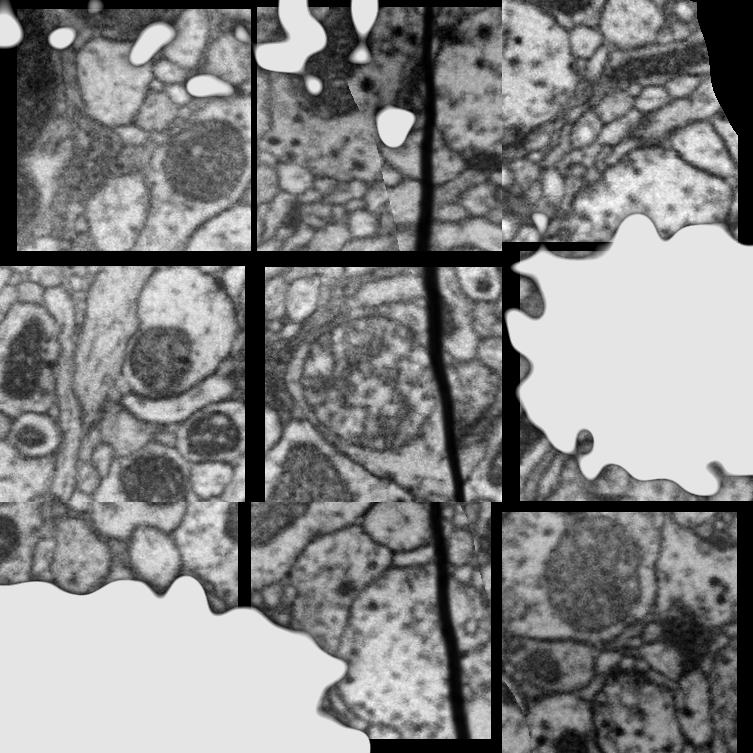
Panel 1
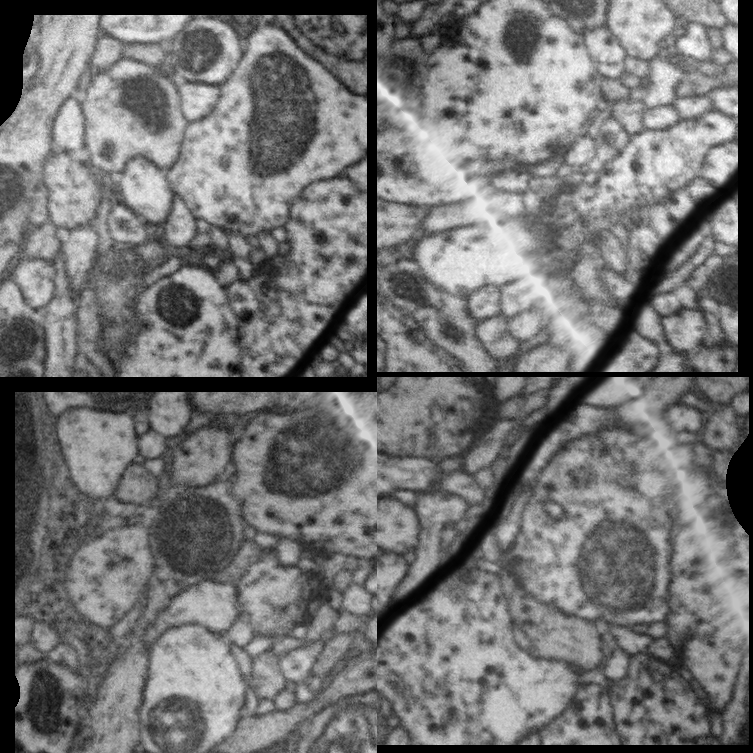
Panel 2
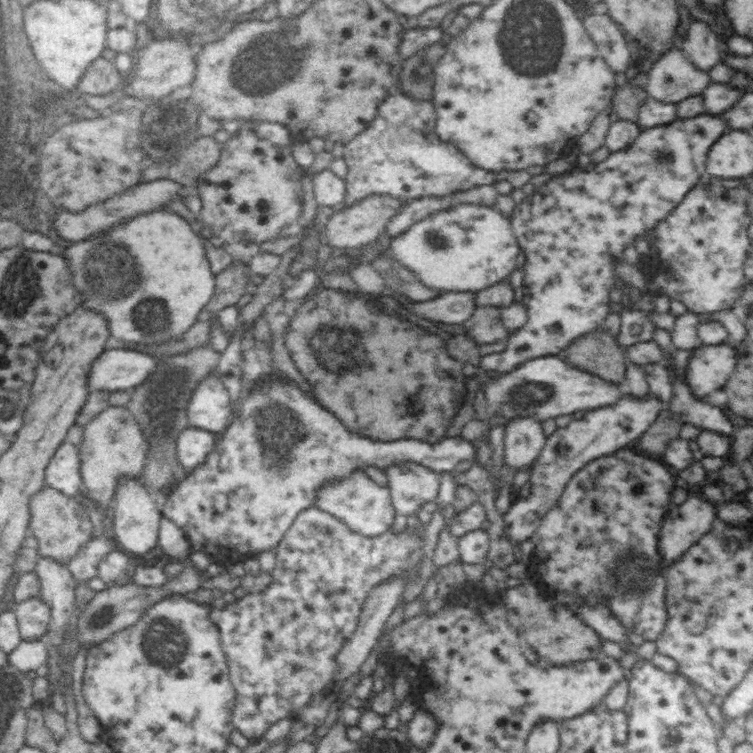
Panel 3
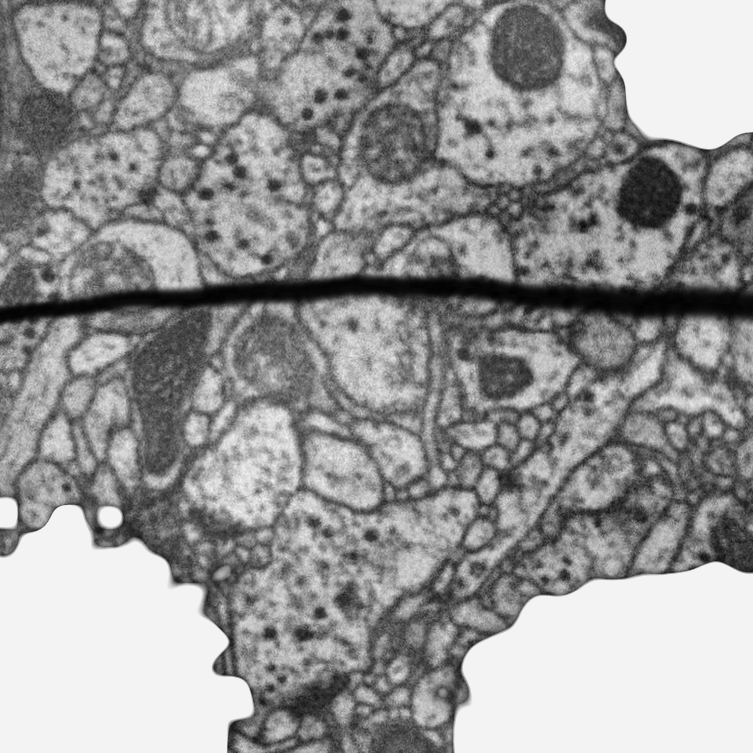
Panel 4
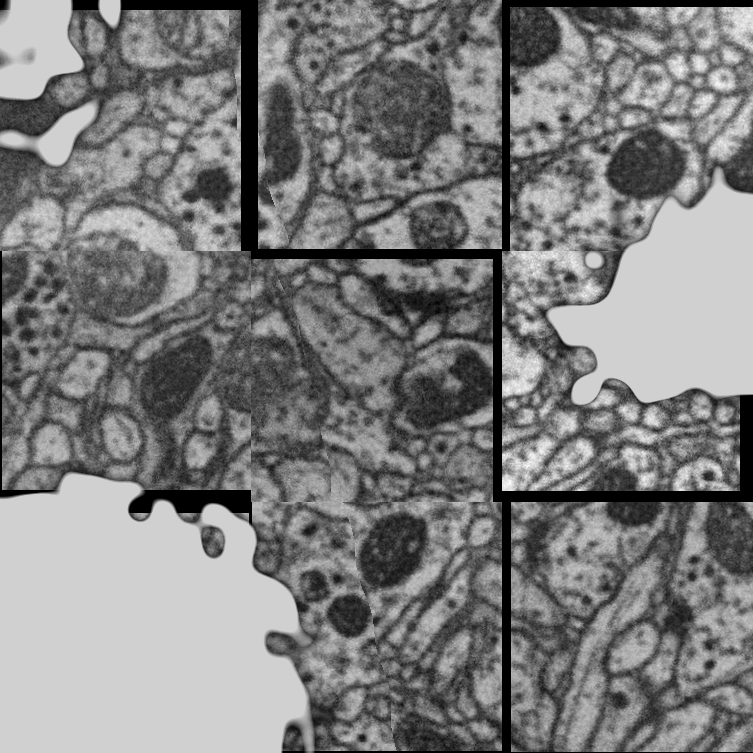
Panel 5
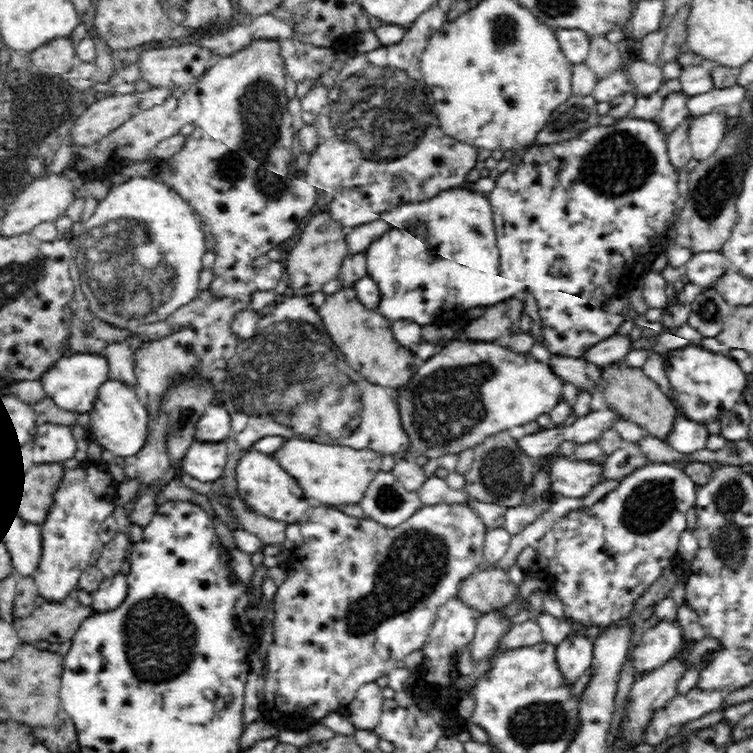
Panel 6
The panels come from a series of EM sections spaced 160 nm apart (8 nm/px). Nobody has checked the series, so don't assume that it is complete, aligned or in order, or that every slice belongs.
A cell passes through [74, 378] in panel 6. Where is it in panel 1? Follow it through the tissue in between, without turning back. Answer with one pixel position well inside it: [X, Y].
[173, 411]

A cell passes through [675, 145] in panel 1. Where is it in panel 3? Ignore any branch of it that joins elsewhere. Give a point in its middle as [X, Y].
[737, 155]

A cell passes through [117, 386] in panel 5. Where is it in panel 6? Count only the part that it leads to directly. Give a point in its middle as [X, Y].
[119, 355]

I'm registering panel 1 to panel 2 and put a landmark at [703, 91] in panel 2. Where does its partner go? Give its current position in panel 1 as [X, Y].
[682, 68]

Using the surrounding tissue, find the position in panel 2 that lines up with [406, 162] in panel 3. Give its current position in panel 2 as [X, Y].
[403, 171]

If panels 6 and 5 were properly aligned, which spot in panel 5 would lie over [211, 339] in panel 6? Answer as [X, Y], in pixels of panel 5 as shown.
[201, 331]

